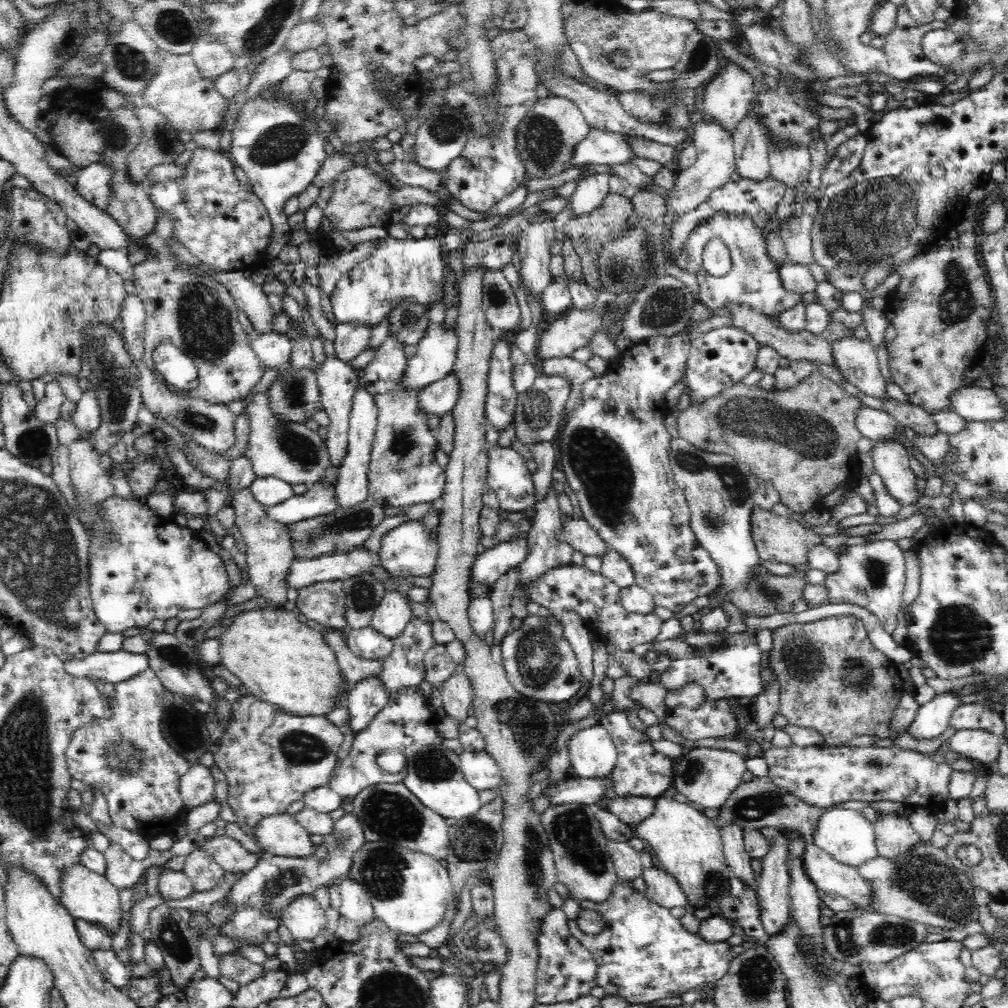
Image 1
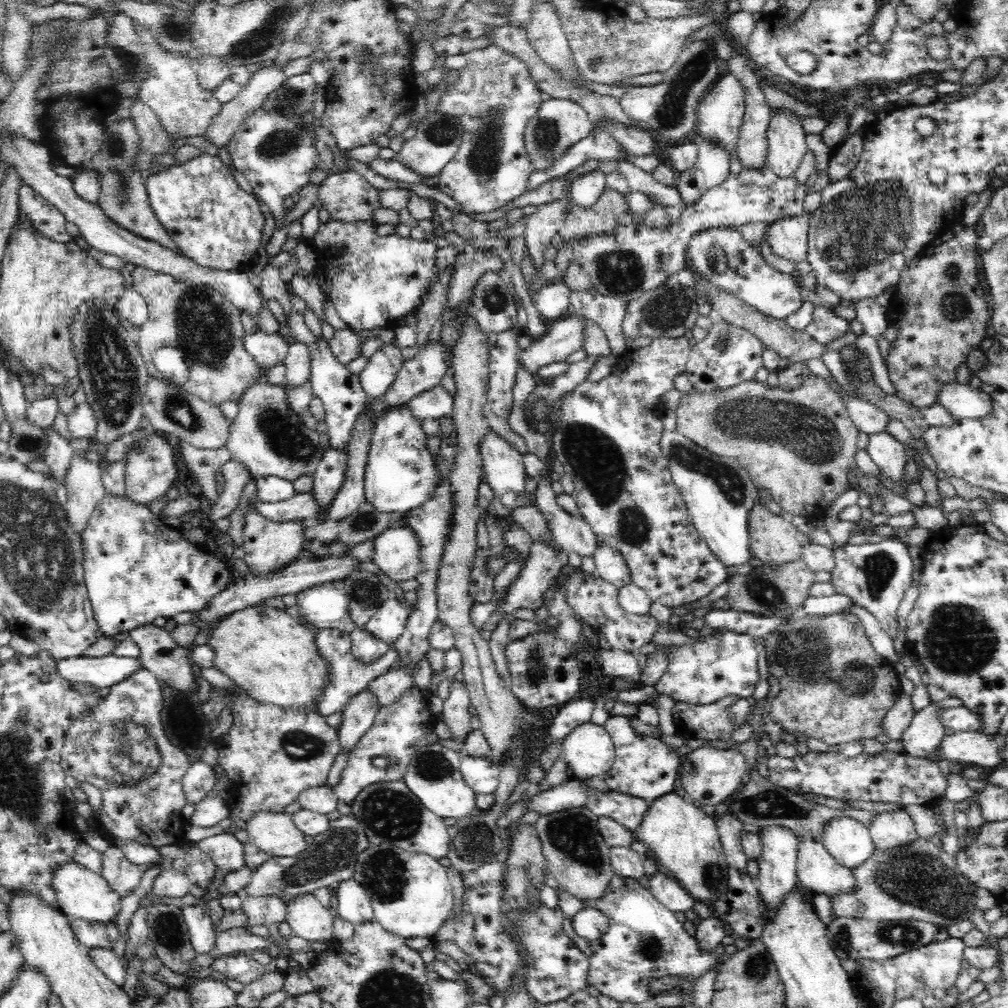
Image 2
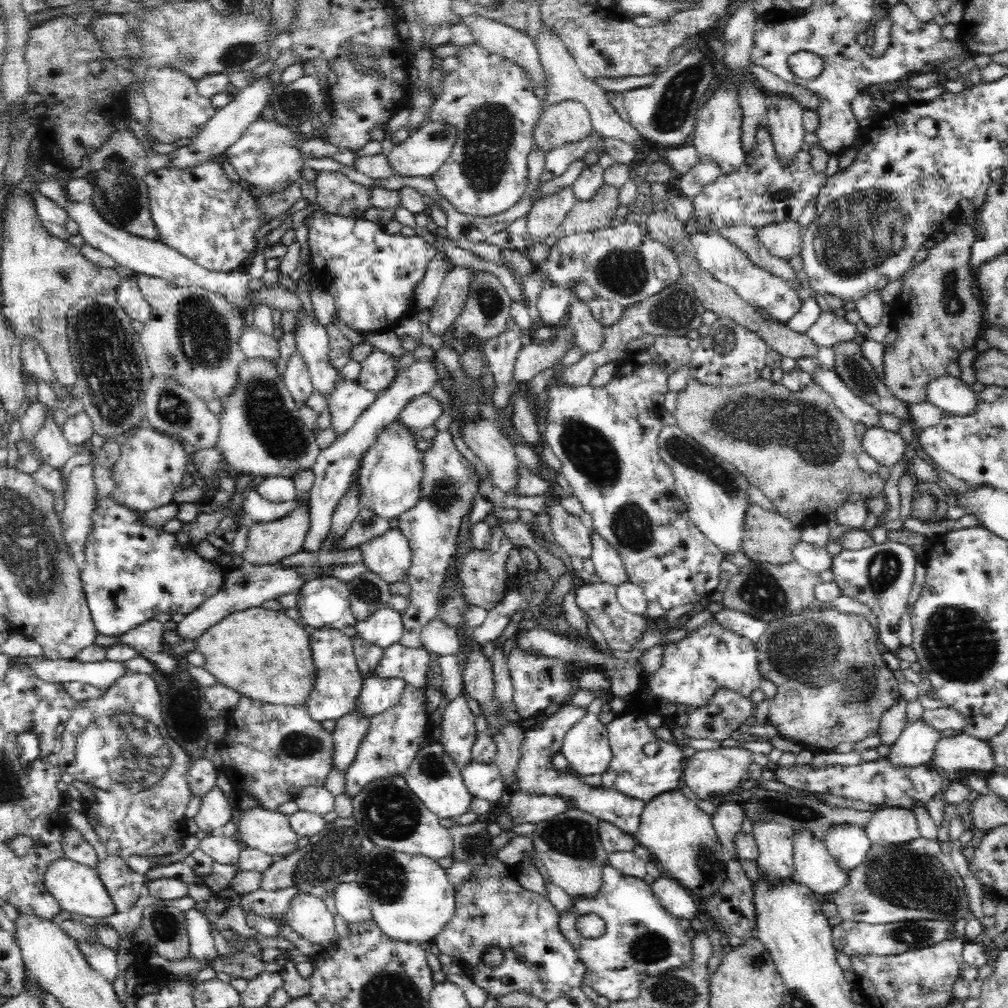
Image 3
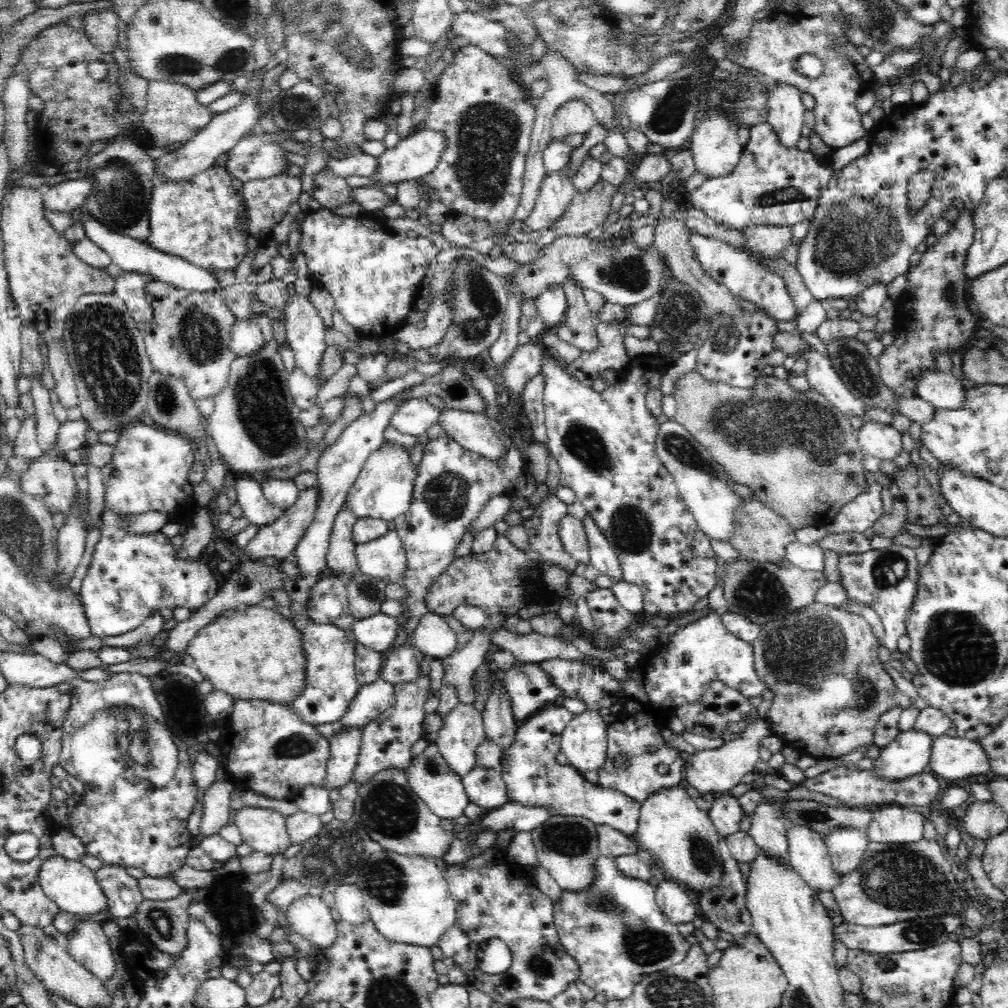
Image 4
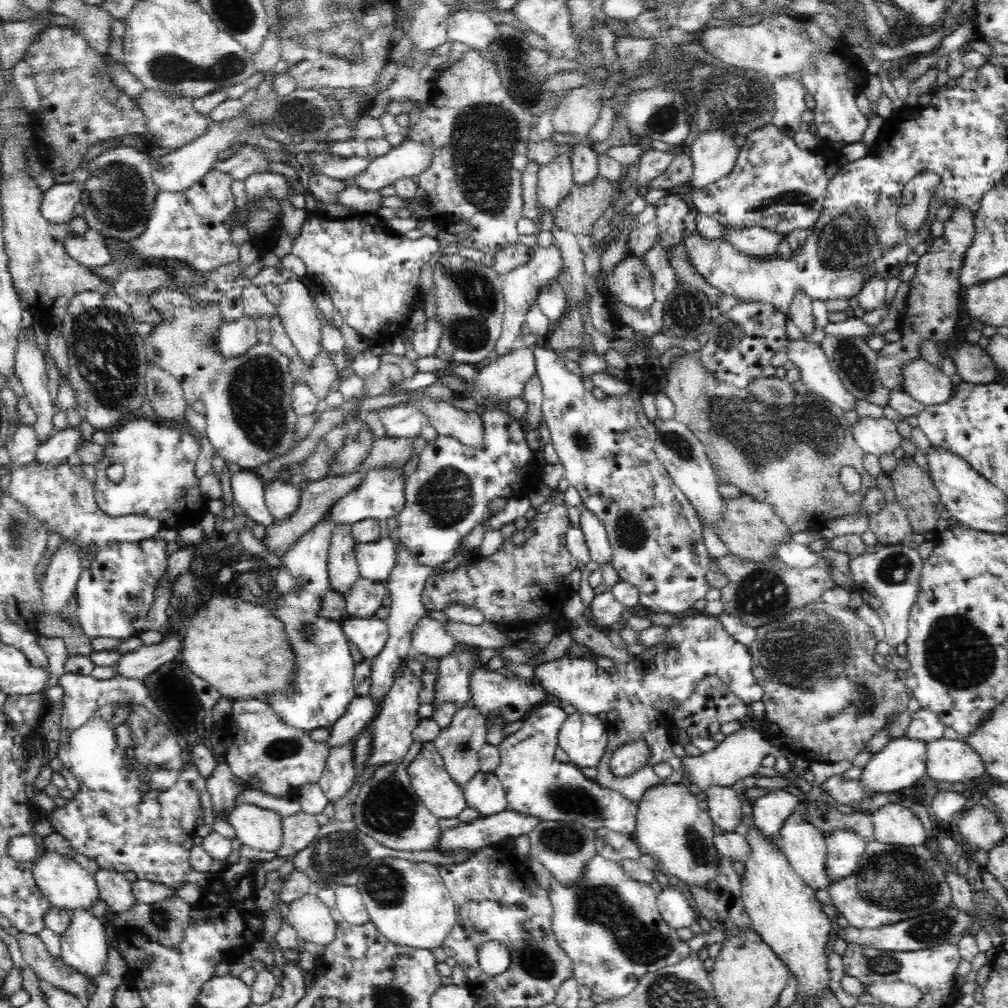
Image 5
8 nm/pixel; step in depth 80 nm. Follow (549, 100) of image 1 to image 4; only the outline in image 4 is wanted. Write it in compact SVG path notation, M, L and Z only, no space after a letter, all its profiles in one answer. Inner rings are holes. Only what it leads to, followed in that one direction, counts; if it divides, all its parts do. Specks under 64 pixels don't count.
M568 100L552 117L551 140L563 141L570 134L588 134L596 123L591 108L585 102Z

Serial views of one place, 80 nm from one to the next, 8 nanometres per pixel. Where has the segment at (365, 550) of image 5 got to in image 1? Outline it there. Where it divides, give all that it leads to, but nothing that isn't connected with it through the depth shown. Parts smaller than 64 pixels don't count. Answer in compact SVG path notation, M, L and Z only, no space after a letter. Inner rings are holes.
M421 520L409 521L392 528L381 538L380 566L394 576L432 576L439 552L439 540Z

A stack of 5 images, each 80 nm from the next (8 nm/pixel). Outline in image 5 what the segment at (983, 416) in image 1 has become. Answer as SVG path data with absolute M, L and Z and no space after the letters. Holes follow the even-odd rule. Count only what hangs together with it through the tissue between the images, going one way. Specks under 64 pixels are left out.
M918 358L906 364L903 378L904 392L926 407L949 402L955 392L956 378L946 376L925 359Z

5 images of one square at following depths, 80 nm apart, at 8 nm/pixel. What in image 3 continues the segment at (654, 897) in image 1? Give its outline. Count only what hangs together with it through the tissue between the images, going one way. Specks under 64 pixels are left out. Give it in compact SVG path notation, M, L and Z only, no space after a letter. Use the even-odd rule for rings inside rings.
M664 874L656 879L651 888L662 908L678 920L692 920L700 910L700 906L694 904L694 898L688 894L688 891Z

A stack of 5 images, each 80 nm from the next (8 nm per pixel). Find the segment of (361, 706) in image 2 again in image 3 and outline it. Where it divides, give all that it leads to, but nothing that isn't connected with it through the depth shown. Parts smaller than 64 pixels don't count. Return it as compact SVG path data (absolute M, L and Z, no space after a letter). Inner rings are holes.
M352 709L337 720L332 732L334 741L332 768L335 766L345 774L345 770L356 756L363 736L368 730L370 719L370 717L362 715L358 709Z

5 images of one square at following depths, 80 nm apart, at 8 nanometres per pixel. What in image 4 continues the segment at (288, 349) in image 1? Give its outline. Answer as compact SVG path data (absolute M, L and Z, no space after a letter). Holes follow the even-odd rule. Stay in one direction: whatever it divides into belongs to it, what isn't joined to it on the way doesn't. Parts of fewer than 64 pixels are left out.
M251 317L246 320L239 320L232 326L228 347L236 353L236 356L243 357L258 352L268 342L255 319Z

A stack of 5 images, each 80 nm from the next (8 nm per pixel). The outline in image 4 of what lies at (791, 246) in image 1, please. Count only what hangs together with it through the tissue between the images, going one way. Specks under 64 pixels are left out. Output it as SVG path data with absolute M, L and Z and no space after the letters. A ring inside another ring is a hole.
M750 226L744 229L746 250L760 253L762 257L775 259L782 257L784 248L792 244L791 226Z

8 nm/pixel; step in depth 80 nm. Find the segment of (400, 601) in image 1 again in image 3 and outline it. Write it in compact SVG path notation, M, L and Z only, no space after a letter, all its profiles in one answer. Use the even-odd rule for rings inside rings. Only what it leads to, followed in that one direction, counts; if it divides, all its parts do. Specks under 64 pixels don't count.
M384 605L372 616L356 624L356 632L362 640L380 646L383 650L398 643L403 630L402 613L390 605Z

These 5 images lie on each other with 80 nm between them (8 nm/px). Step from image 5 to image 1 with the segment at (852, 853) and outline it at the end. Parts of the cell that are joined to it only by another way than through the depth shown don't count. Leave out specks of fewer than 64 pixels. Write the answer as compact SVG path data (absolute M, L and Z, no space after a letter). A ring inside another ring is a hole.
M833 806L828 808L818 817L812 841L816 844L816 847L822 848L837 862L857 869L862 864L879 856L874 825L859 810Z

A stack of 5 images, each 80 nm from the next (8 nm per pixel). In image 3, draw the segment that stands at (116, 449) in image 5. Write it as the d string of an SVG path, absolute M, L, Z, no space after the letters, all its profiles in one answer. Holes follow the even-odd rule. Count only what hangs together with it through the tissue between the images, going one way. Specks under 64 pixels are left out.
M137 426L126 435L128 440L121 445L120 458L109 467L117 483L110 497L131 510L145 514L166 504L174 504L174 493L185 490L181 488L181 478L186 472L188 454L182 448L183 442L150 427Z

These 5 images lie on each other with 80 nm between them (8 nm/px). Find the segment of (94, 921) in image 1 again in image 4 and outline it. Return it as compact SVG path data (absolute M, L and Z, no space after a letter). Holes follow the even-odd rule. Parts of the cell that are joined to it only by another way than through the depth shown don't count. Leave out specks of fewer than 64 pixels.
M52 856L39 869L39 883L60 911L78 916L90 916L109 910L105 893L98 883L95 872L86 868L85 861L68 860L62 856Z

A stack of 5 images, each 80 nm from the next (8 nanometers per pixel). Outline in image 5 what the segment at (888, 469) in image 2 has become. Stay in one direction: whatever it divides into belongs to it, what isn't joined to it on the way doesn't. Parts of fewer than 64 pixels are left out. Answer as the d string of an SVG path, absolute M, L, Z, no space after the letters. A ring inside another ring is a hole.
M862 418L852 424L851 431L858 447L866 454L893 454L901 446L896 423L888 418Z

